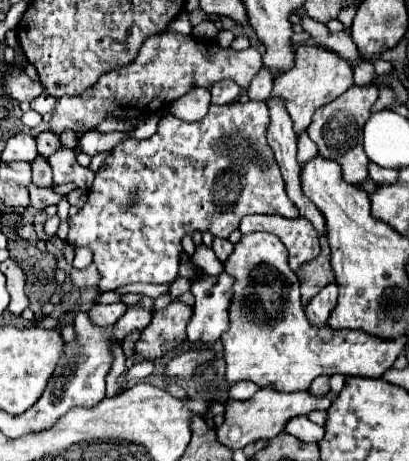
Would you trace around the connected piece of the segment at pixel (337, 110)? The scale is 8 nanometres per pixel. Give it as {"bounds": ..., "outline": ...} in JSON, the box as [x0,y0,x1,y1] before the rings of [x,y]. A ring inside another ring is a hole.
{"bounds":[307,85,379,183],"outline":[[[353,85],[343,95],[333,99],[329,105],[319,107],[313,115],[311,125],[307,127],[309,137],[319,147],[319,155],[323,155],[327,159],[335,159],[343,169],[345,181],[349,181],[349,183],[363,183],[369,177],[367,175],[369,157],[365,155],[365,149],[363,149],[363,125],[371,115],[371,107],[375,105],[377,97],[379,97],[377,85],[363,85],[363,87]]]}

